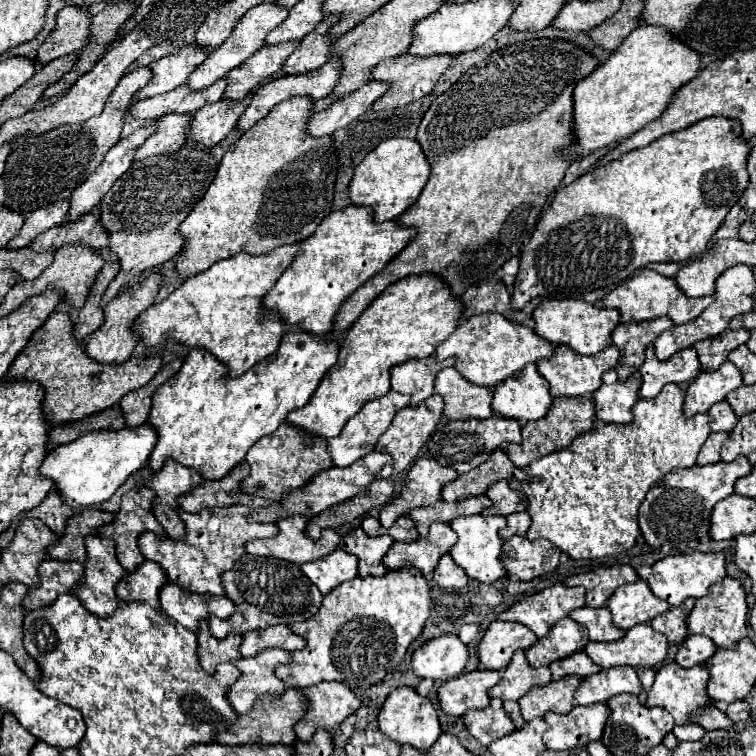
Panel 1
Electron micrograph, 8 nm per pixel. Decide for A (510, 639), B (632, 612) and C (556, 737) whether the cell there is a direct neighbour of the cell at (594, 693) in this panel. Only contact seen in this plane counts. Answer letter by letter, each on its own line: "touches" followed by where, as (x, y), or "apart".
A: apart
B: apart
C: touches (591, 703)

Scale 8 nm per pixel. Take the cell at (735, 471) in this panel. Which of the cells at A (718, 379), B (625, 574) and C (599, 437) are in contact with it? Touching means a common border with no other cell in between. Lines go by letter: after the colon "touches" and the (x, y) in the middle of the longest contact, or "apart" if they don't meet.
A: apart
B: apart
C: touches (649, 490)

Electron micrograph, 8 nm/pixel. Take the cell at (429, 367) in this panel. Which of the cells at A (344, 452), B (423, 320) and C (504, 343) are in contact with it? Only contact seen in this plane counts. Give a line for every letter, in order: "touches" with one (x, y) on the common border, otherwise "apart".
A: touches (402, 393)
B: touches (402, 363)
C: touches (445, 358)

